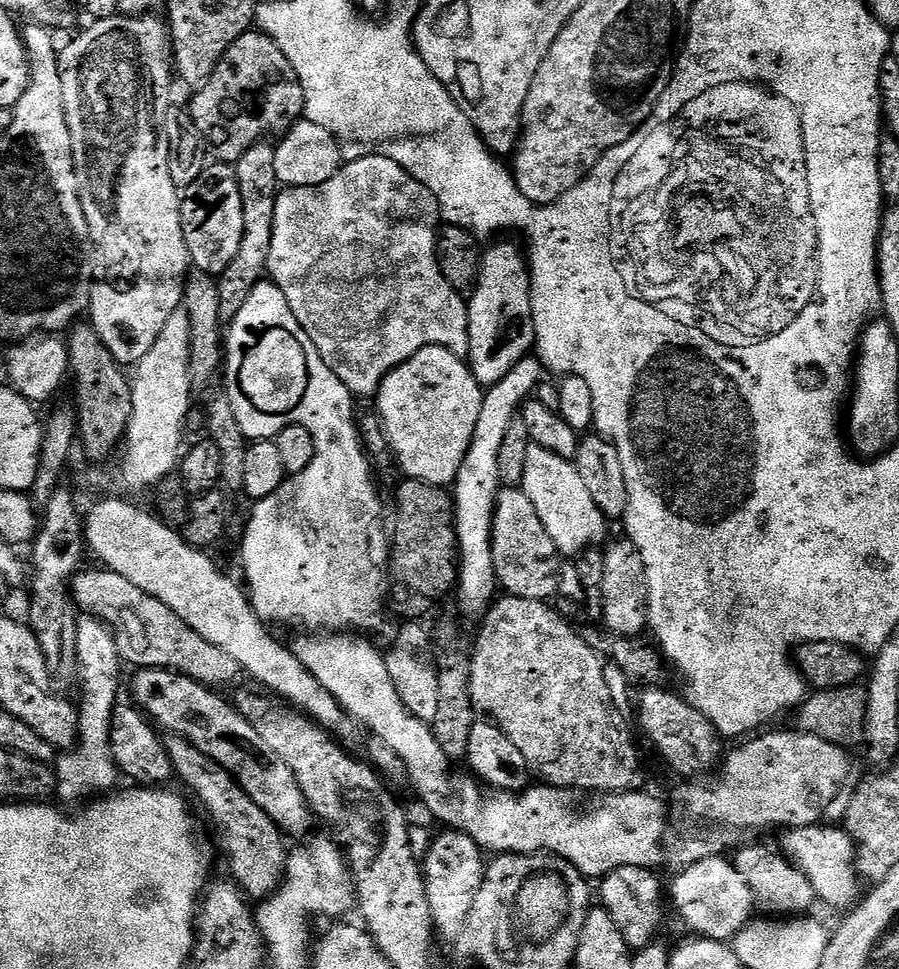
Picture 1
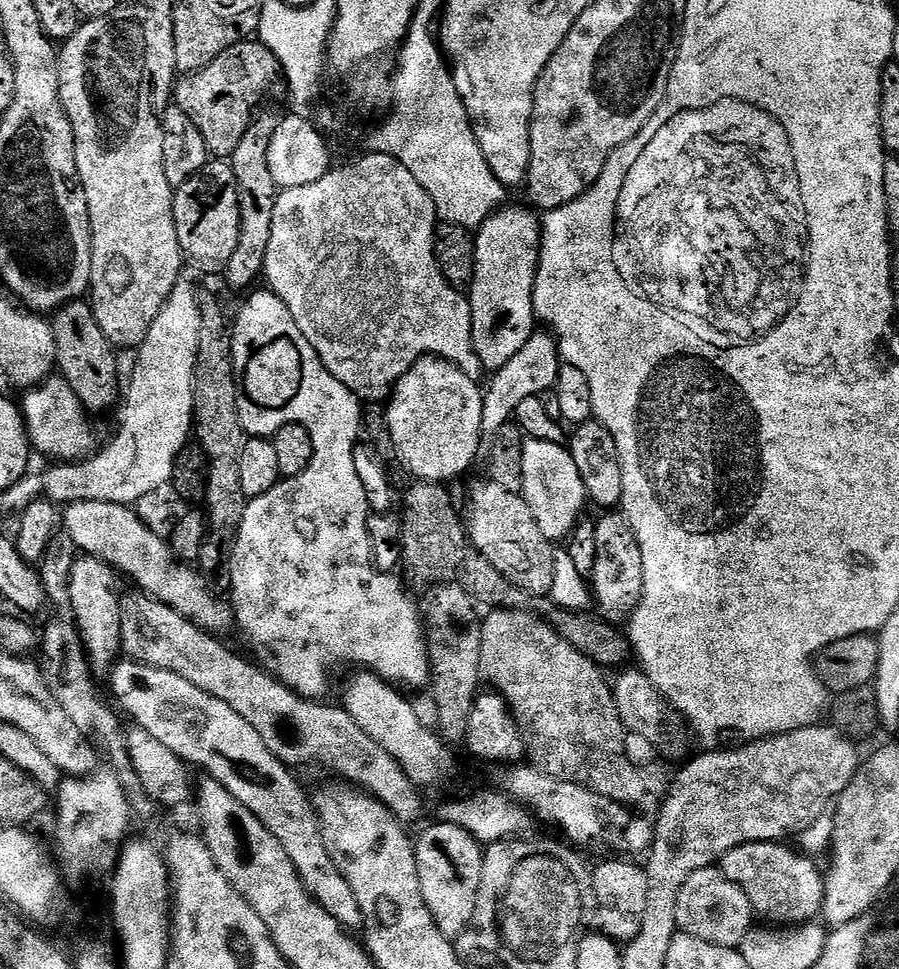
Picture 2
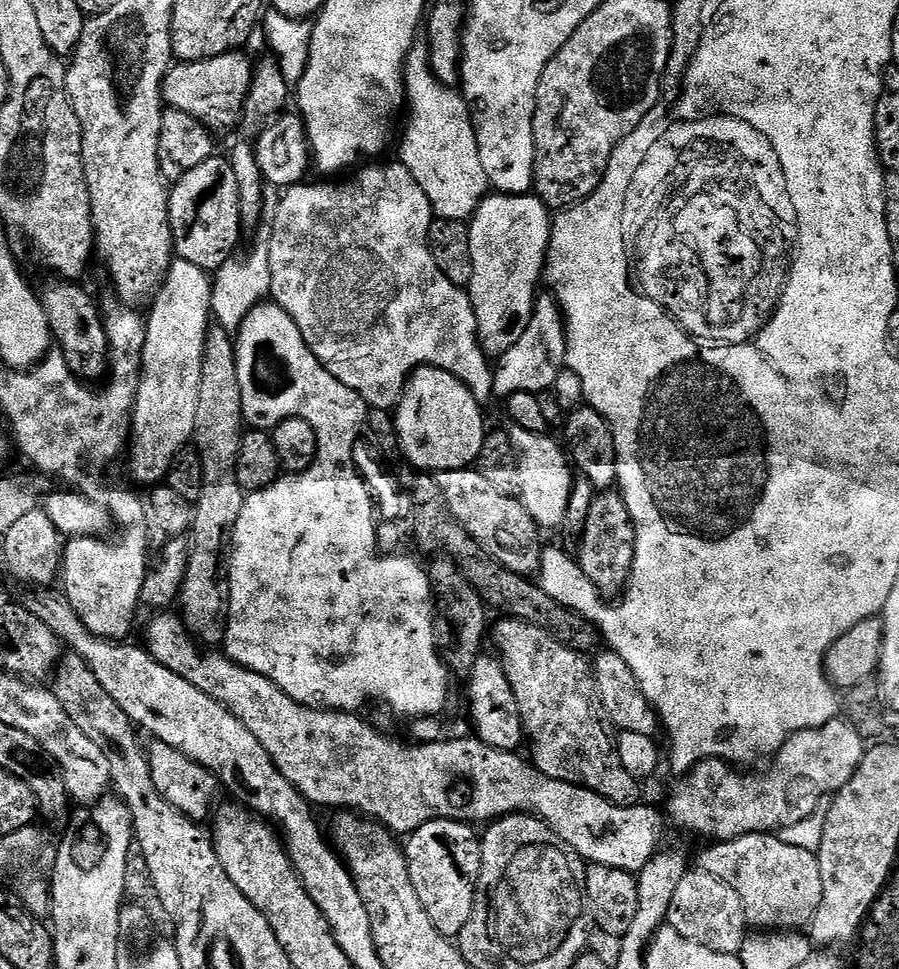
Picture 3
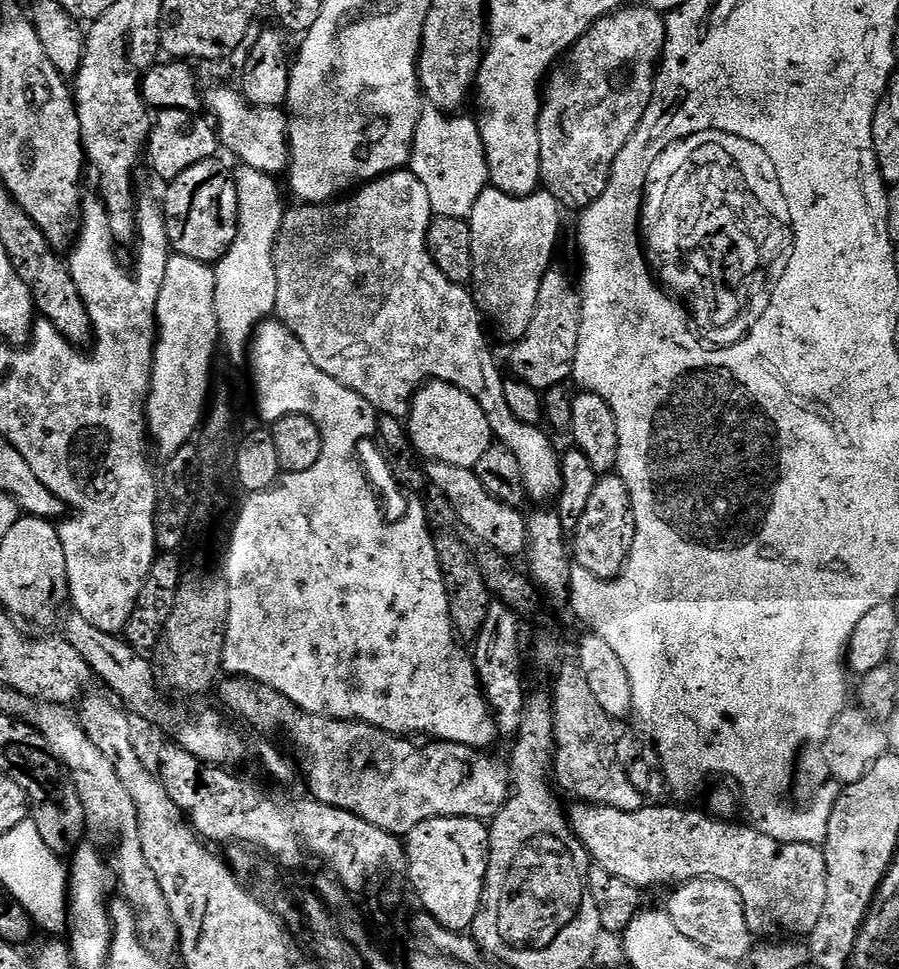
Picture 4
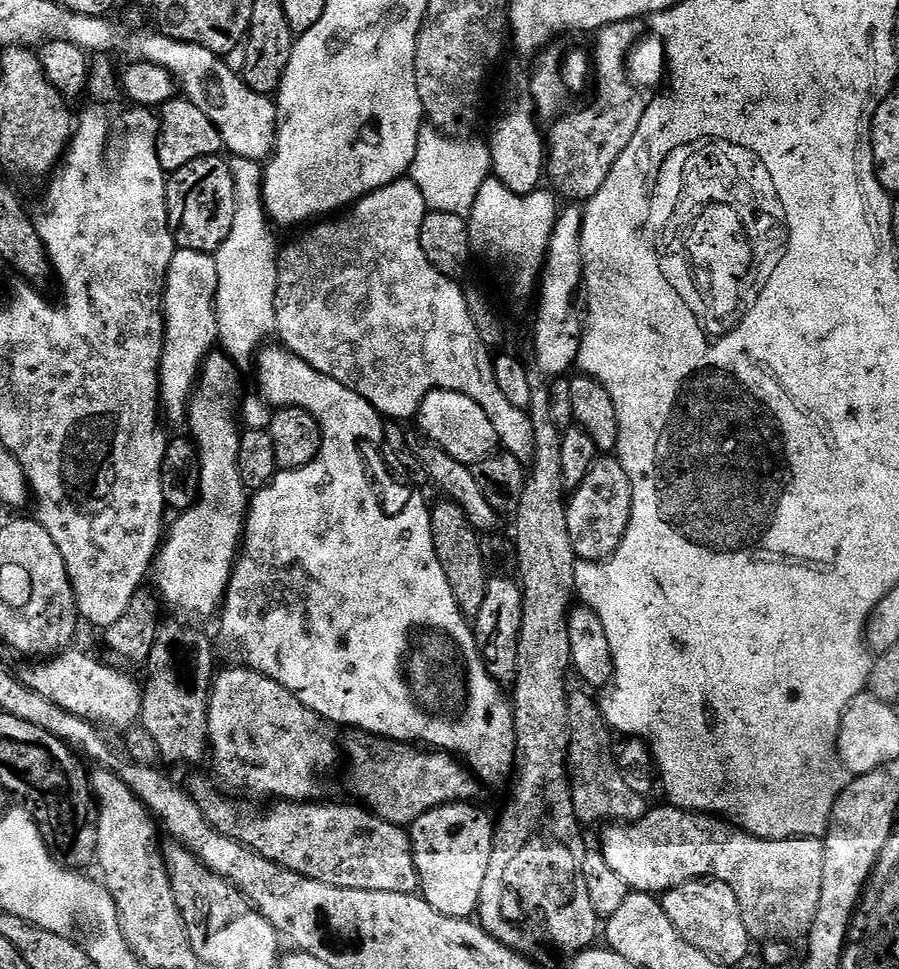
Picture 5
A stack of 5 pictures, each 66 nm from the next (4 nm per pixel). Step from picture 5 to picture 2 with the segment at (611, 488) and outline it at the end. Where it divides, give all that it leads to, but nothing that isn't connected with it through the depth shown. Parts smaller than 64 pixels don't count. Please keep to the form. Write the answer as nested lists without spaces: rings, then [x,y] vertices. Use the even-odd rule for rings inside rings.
[[[616,510],[605,511],[601,516],[604,517],[595,521],[596,557],[590,573],[590,591],[595,607],[600,607],[599,615],[609,624],[620,626],[635,612],[644,592],[642,546],[638,546],[638,538],[627,516]]]

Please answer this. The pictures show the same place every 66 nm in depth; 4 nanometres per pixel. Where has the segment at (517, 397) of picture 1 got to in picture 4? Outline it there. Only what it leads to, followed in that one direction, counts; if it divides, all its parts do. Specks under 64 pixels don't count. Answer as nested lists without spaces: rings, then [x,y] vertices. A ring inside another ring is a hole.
[[[559,266],[548,269],[538,286],[538,302],[534,302],[534,319],[523,338],[516,341],[512,352],[512,372],[515,379],[537,390],[558,387],[572,376],[578,354],[580,329],[580,293],[577,285]]]

